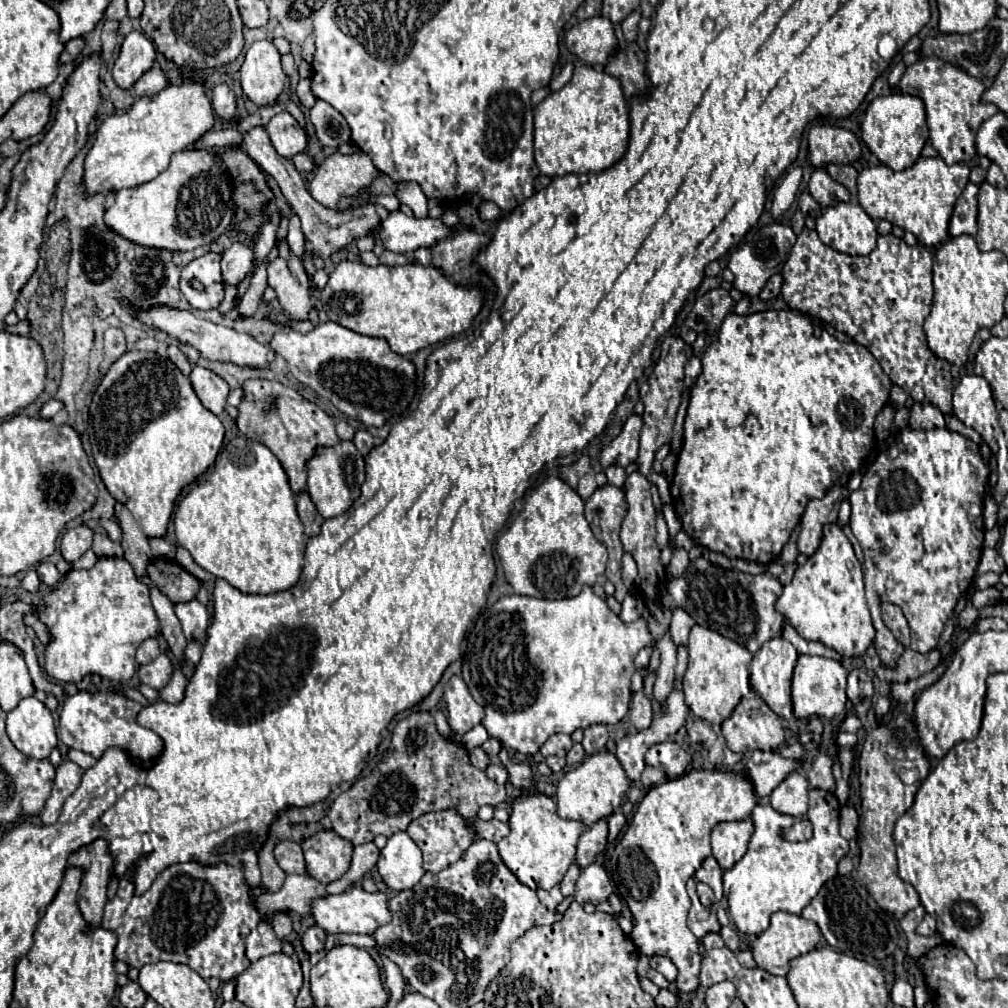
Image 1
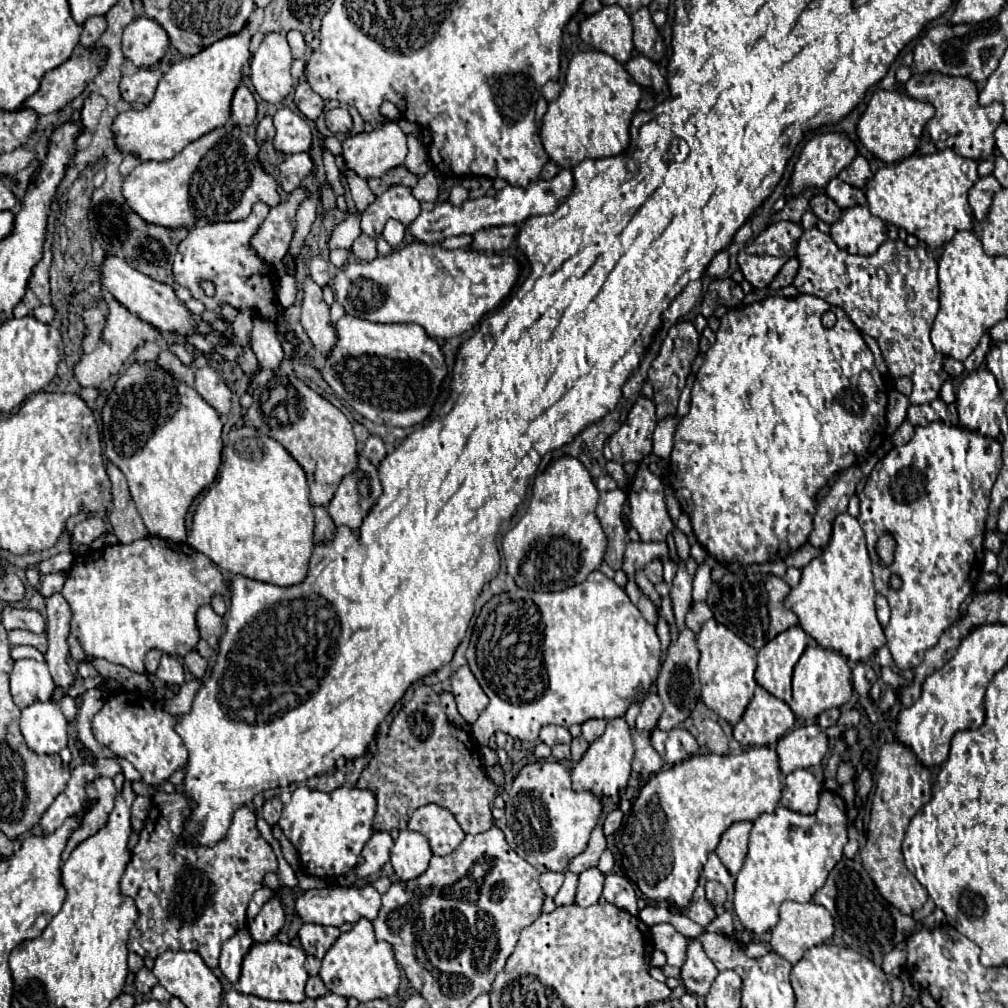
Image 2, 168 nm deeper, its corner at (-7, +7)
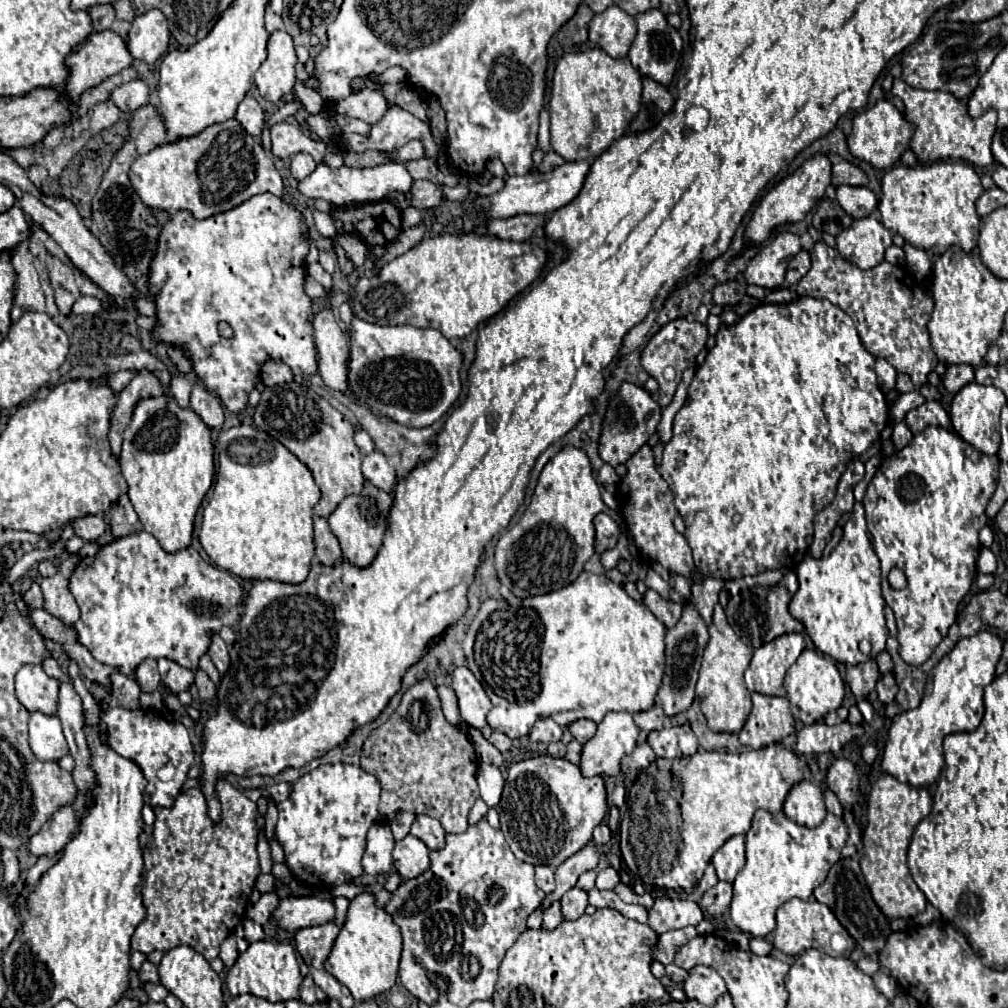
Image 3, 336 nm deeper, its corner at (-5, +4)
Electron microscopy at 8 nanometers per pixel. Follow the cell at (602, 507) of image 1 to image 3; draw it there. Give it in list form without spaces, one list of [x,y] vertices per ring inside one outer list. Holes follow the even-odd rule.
[[[598,513],[594,517],[594,527],[596,527],[596,551],[598,553],[616,547],[618,537],[620,537],[620,527],[612,517],[608,517],[606,513]]]

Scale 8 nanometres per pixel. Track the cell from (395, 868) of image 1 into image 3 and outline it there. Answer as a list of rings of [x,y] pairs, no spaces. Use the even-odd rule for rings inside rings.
[[[406,835],[404,839],[396,841],[392,855],[394,855],[394,867],[404,879],[414,879],[430,867],[428,847],[414,835]]]

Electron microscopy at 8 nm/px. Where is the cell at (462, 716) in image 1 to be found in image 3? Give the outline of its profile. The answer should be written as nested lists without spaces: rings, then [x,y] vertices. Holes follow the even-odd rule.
[[[468,667],[454,669],[452,689],[456,691],[462,719],[472,727],[482,729],[486,725],[486,715],[492,709],[492,703],[484,687],[480,685],[480,681],[472,675]]]

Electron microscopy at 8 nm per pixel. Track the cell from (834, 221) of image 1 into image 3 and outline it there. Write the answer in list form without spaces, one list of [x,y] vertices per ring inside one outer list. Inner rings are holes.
[[[864,217],[842,231],[836,243],[846,261],[860,269],[872,269],[884,261],[884,251],[892,245],[892,233],[876,217]]]

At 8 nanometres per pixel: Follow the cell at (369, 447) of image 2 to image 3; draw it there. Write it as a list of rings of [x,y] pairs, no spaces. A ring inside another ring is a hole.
[[[372,451],[370,455],[364,455],[364,459],[362,459],[362,473],[378,489],[392,493],[392,489],[396,485],[396,473],[390,467],[388,459],[384,457],[384,453]]]

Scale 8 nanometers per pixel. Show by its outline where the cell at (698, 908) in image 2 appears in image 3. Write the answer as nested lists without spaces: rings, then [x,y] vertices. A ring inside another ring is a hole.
[[[660,897],[648,909],[648,925],[656,933],[666,933],[670,929],[680,929],[688,925],[698,925],[704,919],[696,901],[690,899],[670,899]]]

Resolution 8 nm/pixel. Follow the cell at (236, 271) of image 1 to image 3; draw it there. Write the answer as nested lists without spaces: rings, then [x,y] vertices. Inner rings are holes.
[[[324,161],[316,165],[316,169],[298,183],[298,189],[306,197],[316,197],[316,199],[326,199],[332,205],[350,205],[350,203],[366,203],[366,201],[380,201],[392,191],[408,193],[410,187],[414,185],[410,173],[406,171],[404,163],[398,161],[388,161],[376,167],[366,167],[366,169],[354,169],[348,165],[332,169]]]

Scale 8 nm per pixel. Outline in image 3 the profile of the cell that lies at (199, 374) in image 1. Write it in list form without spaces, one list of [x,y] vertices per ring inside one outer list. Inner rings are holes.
[[[200,383],[194,385],[190,393],[190,409],[212,429],[214,435],[220,431],[224,423],[224,407],[220,399]]]

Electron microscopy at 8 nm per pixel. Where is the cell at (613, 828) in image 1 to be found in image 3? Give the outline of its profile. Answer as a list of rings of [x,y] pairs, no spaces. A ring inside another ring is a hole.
[[[602,823],[602,825],[598,825],[598,827],[594,829],[592,843],[594,843],[594,845],[606,845],[608,841],[610,841],[610,829],[608,829],[606,823]]]

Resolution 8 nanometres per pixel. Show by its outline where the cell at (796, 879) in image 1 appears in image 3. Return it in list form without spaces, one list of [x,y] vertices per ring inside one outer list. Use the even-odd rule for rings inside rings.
[[[758,809],[752,827],[746,833],[746,865],[734,879],[734,897],[730,917],[736,927],[752,937],[766,937],[776,928],[775,913],[788,899],[810,899],[812,891],[826,879],[830,867],[840,859],[848,829],[842,819],[832,813],[816,829],[790,821],[784,813],[768,813]]]

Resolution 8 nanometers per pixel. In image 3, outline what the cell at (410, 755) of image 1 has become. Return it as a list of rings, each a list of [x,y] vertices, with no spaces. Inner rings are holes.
[[[422,679],[414,683],[414,687],[410,687],[402,695],[402,701],[394,711],[394,715],[368,735],[368,739],[362,745],[360,767],[376,775],[382,785],[380,815],[384,819],[388,821],[394,819],[398,811],[412,811],[416,815],[424,813],[438,819],[448,833],[462,833],[468,829],[468,811],[480,797],[478,783],[476,783],[476,769],[478,769],[476,751],[468,735],[446,721],[442,713],[440,697],[430,679]]]

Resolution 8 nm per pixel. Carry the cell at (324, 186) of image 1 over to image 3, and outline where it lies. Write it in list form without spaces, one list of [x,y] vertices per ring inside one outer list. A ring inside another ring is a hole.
[[[392,105],[388,113],[372,125],[370,137],[362,135],[342,135],[344,151],[394,151],[412,139],[421,140],[424,145],[424,157],[432,157],[436,162],[440,148],[436,145],[431,134],[430,121],[422,121],[410,111]]]

